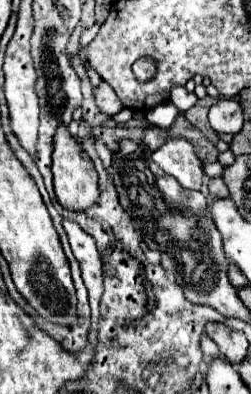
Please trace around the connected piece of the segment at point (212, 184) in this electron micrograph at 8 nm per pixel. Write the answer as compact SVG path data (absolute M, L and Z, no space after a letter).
M212 178L212 180L208 182L208 190L210 190L210 194L212 194L214 198L226 198L226 196L228 196L228 188L224 186L224 182L222 182L220 178Z

